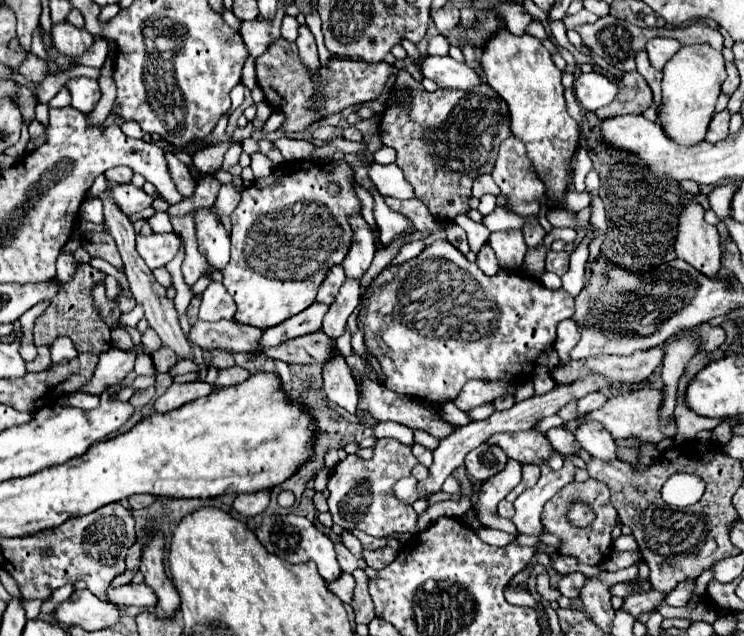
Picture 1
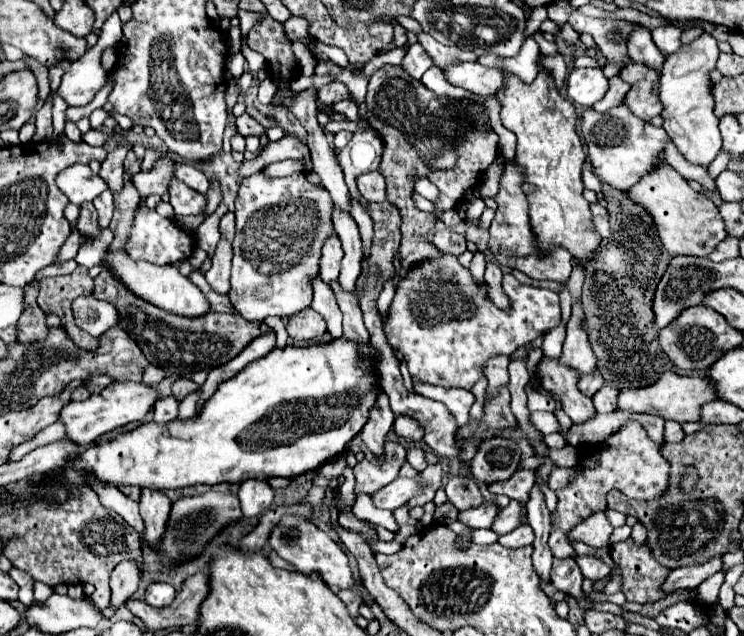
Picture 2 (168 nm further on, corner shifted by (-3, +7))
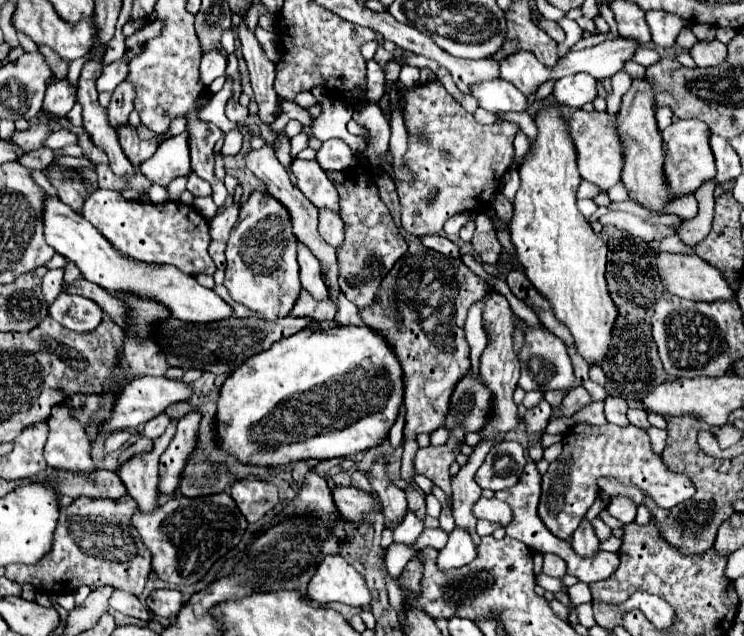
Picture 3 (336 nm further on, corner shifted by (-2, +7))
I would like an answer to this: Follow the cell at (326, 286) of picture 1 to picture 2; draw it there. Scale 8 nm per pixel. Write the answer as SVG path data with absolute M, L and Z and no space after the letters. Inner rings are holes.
M329 235L325 239L325 245L323 245L323 255L321 255L321 261L319 261L319 271L321 271L321 277L325 283L333 281L339 277L339 265L341 265L341 259L343 259L343 247L341 247L341 241L337 235Z

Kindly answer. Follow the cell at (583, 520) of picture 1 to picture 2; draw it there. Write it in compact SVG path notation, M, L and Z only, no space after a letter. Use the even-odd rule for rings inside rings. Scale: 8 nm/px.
M627 421L617 433L607 437L599 445L579 447L579 461L575 465L575 477L567 489L557 491L557 509L551 515L551 537L549 547L553 555L569 557L575 555L575 549L567 541L569 531L585 521L589 515L607 509L605 495L609 489L619 489L631 499L659 499L669 489L669 463L661 455L661 445L653 443L637 421Z

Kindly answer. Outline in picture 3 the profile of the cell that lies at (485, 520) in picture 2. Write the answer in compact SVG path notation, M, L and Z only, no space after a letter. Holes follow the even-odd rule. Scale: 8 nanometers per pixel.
M454 529L450 533L448 545L444 549L440 549L436 563L440 569L450 569L450 567L466 565L474 557L476 557L476 543L472 541L472 537L468 537L468 533L464 533L464 529Z

